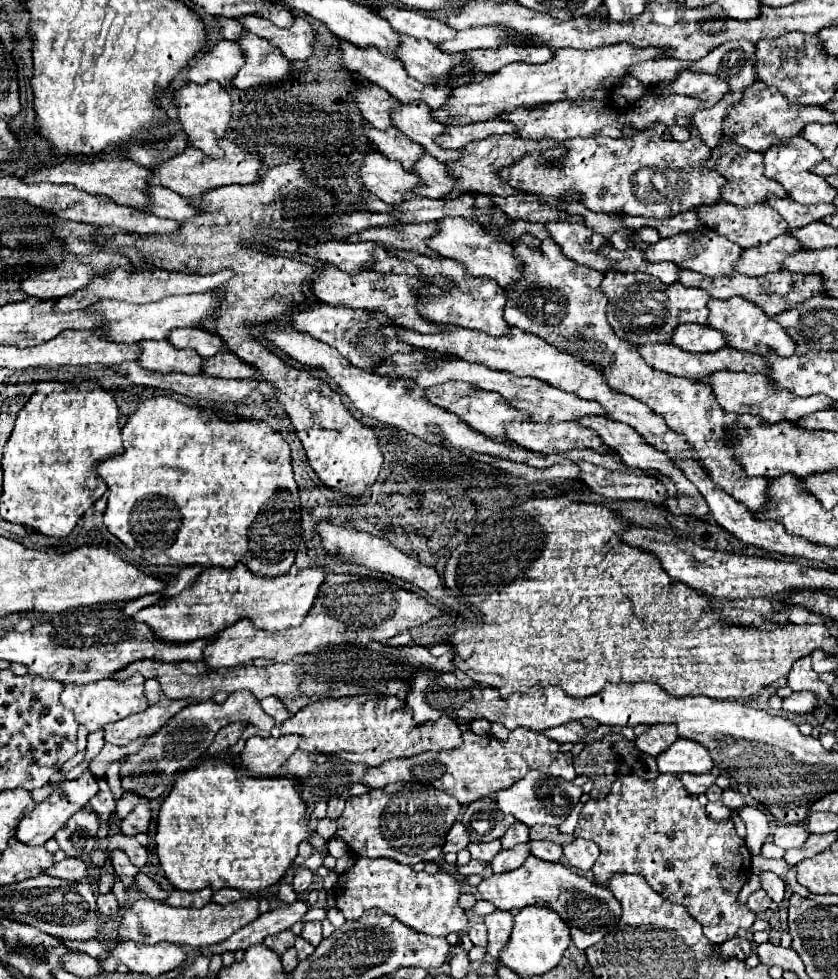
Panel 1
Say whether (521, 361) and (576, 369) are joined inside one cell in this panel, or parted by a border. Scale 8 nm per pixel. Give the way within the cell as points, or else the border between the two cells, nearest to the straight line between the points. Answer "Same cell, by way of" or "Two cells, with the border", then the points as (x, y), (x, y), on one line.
Same cell, by way of (549, 362)

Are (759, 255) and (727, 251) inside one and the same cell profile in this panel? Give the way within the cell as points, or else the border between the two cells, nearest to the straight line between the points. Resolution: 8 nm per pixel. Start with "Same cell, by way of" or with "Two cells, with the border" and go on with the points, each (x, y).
Two cells, with the border (736, 271), (736, 264), (740, 263), (741, 255), (743, 254), (743, 249)

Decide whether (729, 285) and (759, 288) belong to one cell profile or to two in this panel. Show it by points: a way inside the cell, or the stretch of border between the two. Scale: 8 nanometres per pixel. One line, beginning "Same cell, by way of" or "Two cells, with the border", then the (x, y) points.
Same cell, by way of (744, 287)

